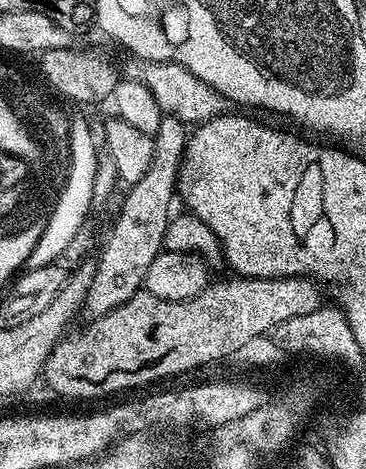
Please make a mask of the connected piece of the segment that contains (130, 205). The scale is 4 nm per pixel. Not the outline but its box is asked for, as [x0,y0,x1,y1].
[84,114,189,316]

